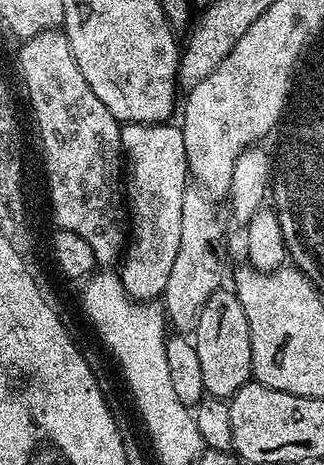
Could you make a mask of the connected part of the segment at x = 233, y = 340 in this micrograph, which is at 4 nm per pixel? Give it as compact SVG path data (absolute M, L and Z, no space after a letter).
M232 288L216 289L207 299L191 340L195 351L199 351L199 367L203 370L203 387L208 396L229 399L249 384L253 377L253 364L247 314Z

